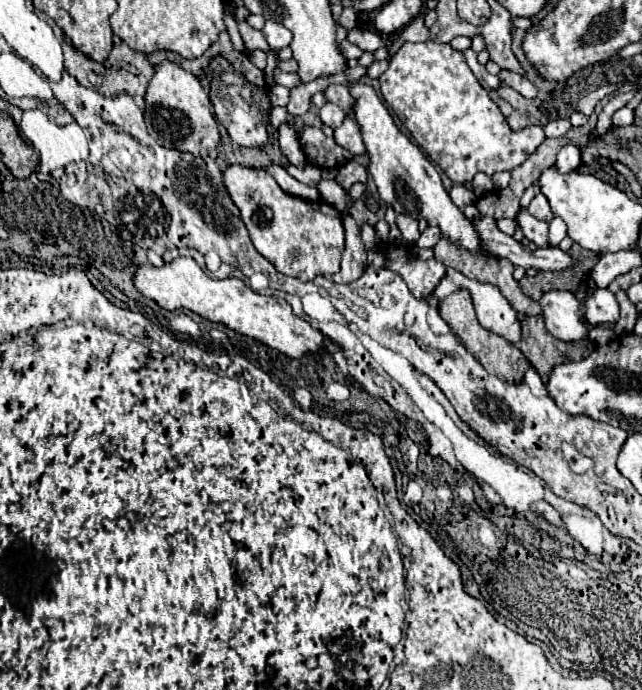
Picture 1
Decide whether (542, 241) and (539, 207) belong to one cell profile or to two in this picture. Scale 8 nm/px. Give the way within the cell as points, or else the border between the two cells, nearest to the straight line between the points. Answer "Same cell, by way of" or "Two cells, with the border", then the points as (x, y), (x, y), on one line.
Two cells, with the border (527, 209), (528, 212), (530, 212), (530, 214), (534, 216), (534, 218), (538, 218), (538, 220), (543, 220), (544, 222), (549, 223)

